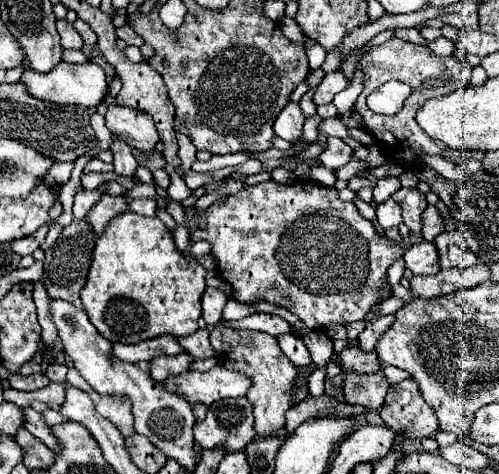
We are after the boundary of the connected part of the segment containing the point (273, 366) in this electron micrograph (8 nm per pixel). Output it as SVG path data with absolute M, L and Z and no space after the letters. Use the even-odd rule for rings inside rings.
M219 323L211 331L211 345L223 367L247 373L247 377L251 377L253 387L247 391L247 399L253 403L257 437L261 439L275 437L275 433L285 427L285 411L295 405L291 391L295 389L295 379L297 379L297 369L283 355L277 339L267 337L265 333L239 333Z

